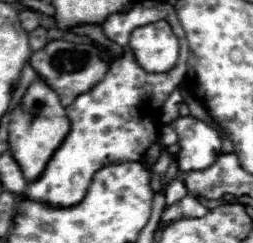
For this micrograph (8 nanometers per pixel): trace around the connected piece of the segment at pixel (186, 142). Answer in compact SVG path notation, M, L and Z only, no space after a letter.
M181 116L173 122L173 126L179 134L181 156L177 164L181 172L209 168L221 154L219 132L209 124L205 124L203 120Z

